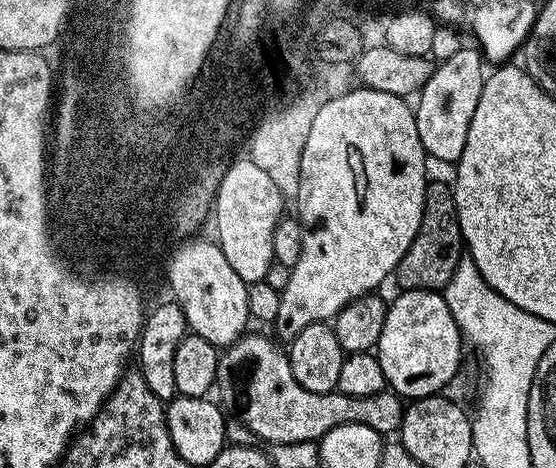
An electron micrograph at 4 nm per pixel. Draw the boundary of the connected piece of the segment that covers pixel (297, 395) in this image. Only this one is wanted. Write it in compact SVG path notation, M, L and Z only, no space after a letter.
M241 336L235 344L228 345L219 353L220 361L216 371L215 387L218 392L220 388L219 399L224 401L231 398L236 388L232 364L252 364L240 388L238 418L257 441L265 440L260 442L268 446L307 440L318 442L330 430L347 424L370 426L370 430L378 430L381 434L399 433L406 404L395 392L385 390L369 396L351 396L337 390L314 394L296 381L294 370L290 370L287 351L283 347L276 348L277 341L269 336Z

